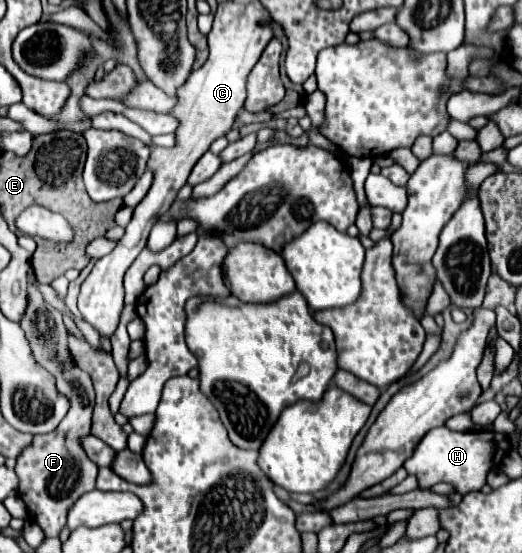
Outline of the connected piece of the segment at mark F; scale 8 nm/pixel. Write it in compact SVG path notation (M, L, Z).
M28 285L30 305L26 311L24 321L20 323L26 331L26 339L30 341L34 359L44 367L50 369L56 377L58 391L70 399L70 411L62 419L62 423L46 435L34 435L30 447L26 447L16 459L16 473L20 479L18 497L26 503L28 515L42 527L46 537L58 537L60 529L66 525L66 515L74 501L84 493L92 491L96 485L98 465L94 465L84 449L80 447L82 435L90 435L90 419L94 409L94 389L90 385L88 373L78 369L68 353L68 335L62 321L62 313L44 303L38 289Z

